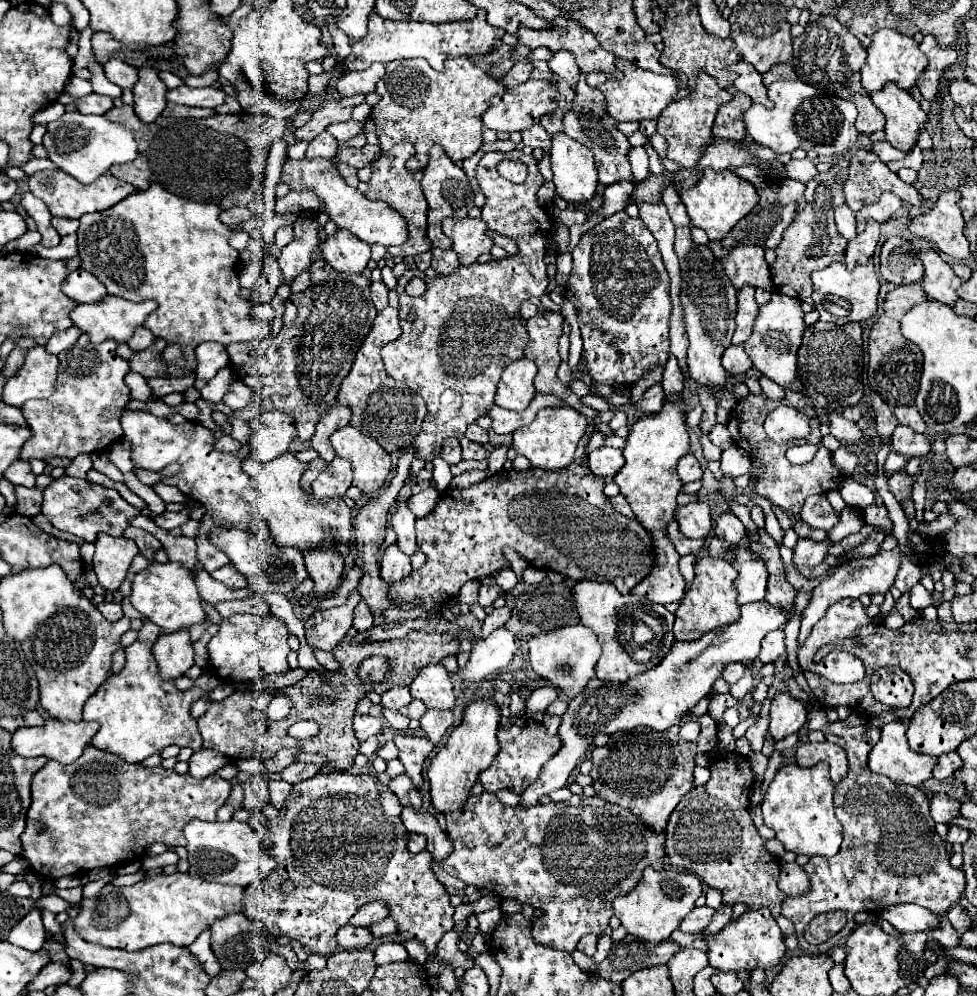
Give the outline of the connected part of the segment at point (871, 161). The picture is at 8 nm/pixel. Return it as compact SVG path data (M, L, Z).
M858 148L850 160L850 174L844 184L846 204L858 212L880 198L882 192L892 192L912 206L922 204L922 196L914 186L902 182L872 150Z

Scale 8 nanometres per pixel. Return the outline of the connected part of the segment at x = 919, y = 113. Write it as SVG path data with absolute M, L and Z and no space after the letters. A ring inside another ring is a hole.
M888 82L884 90L872 92L870 98L886 116L886 142L898 150L910 152L918 130L926 122L926 112L912 98L912 94L904 88L900 90L896 82Z

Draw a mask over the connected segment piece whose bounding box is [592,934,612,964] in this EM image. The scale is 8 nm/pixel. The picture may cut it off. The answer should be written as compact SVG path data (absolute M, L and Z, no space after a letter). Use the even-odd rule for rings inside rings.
M602 934L602 936L598 938L598 950L596 950L596 954L592 956L594 962L600 964L600 962L608 956L608 950L610 950L610 948L612 948L612 938L606 936L606 934Z

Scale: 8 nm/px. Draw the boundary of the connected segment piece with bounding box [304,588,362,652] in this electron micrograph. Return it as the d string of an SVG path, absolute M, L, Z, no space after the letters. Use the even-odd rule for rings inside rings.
M356 588L350 592L350 598L346 604L312 614L304 622L308 644L312 648L320 648L320 650L330 652L338 642L342 642L346 632L352 626L352 612L360 600L362 600L362 596Z

